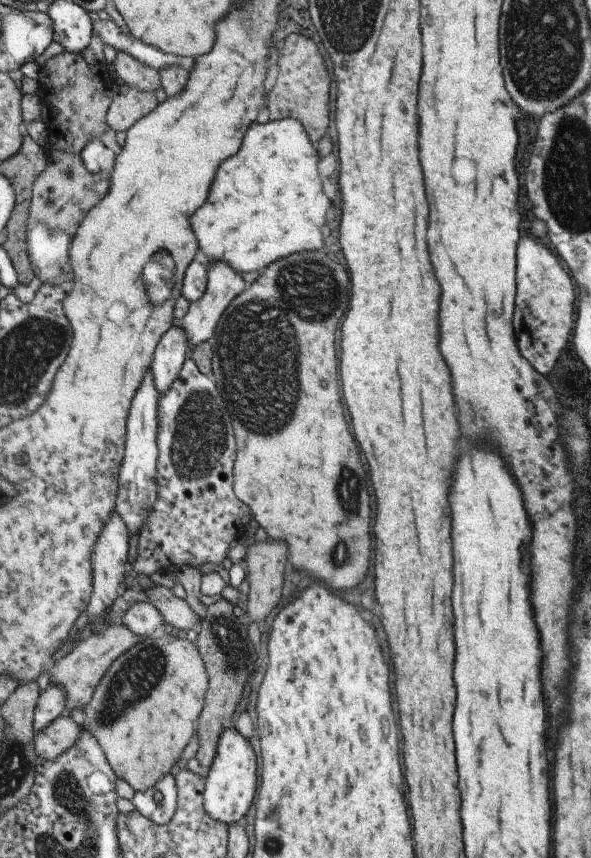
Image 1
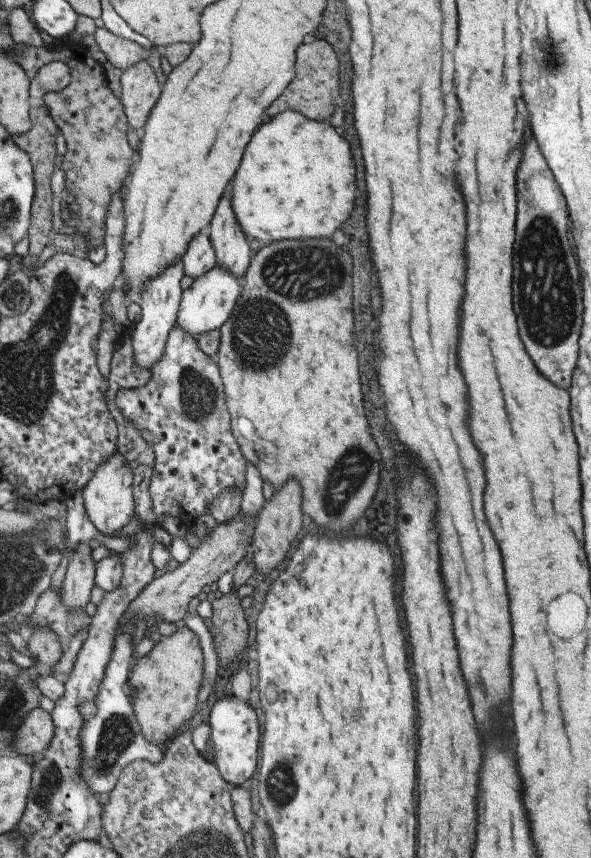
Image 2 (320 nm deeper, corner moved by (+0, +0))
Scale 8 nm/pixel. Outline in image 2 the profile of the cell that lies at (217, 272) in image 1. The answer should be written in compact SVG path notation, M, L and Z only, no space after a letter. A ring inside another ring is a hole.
M229 194L223 196L214 218L207 228L207 234L214 250L216 264L232 272L241 280L249 264L249 240L243 234L240 224L231 212Z

